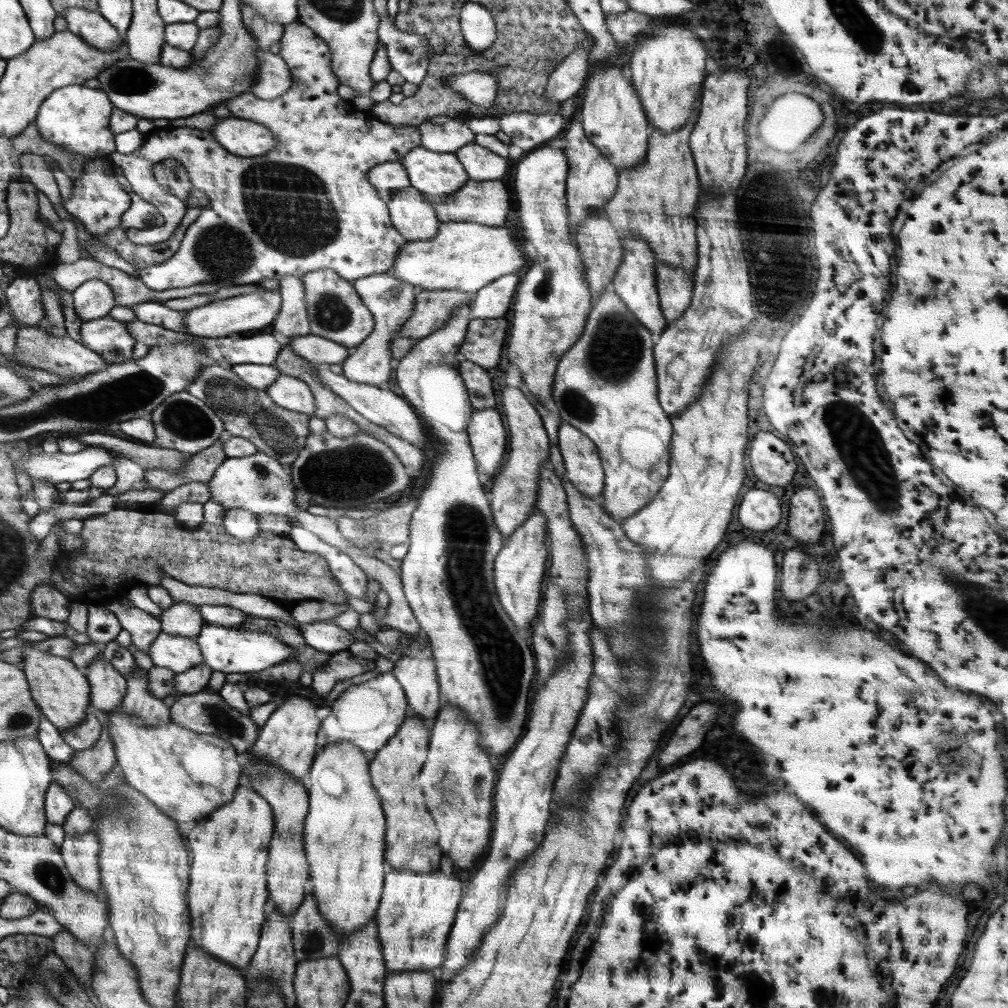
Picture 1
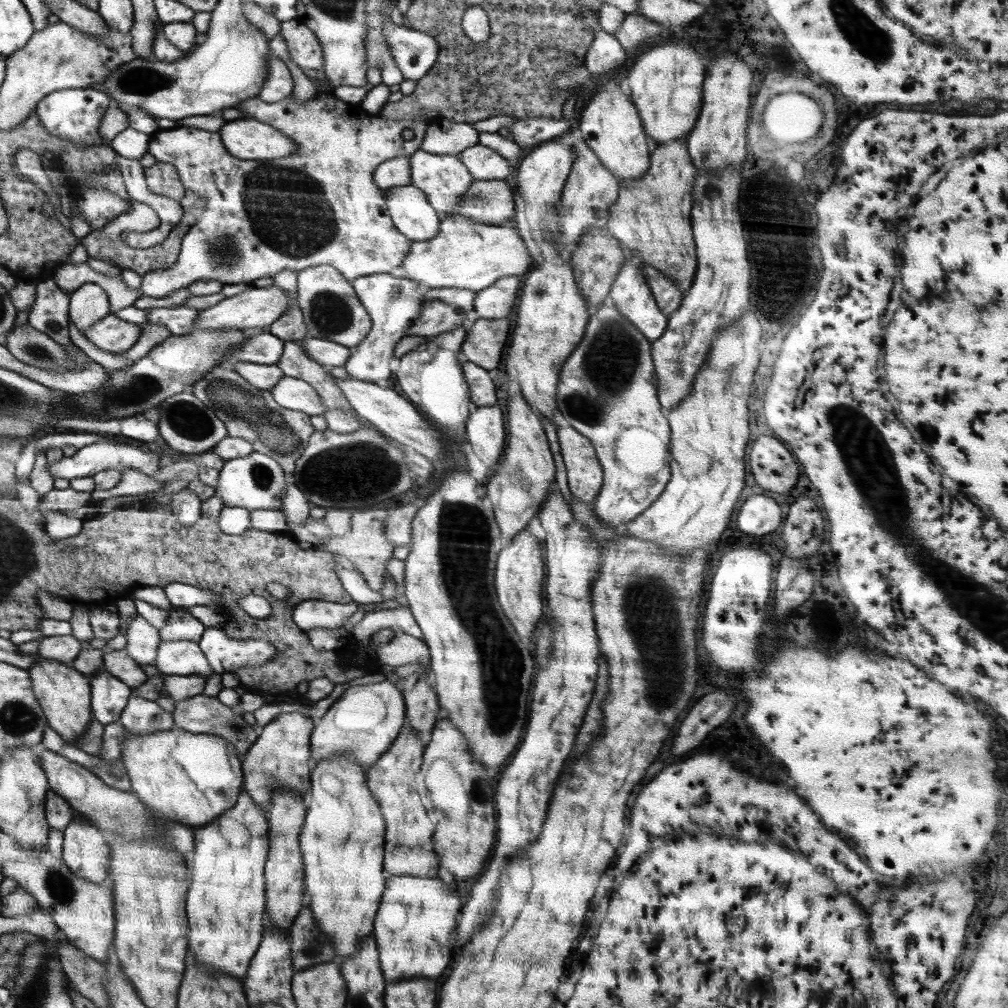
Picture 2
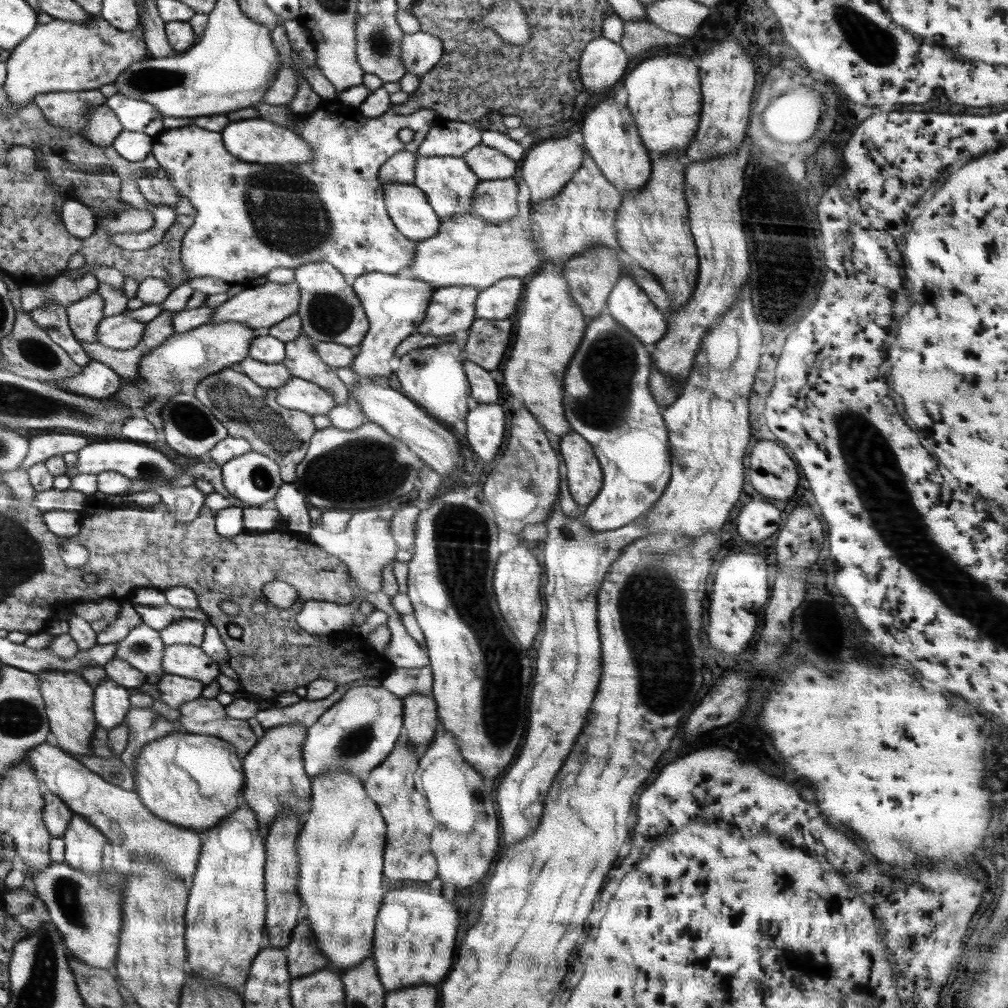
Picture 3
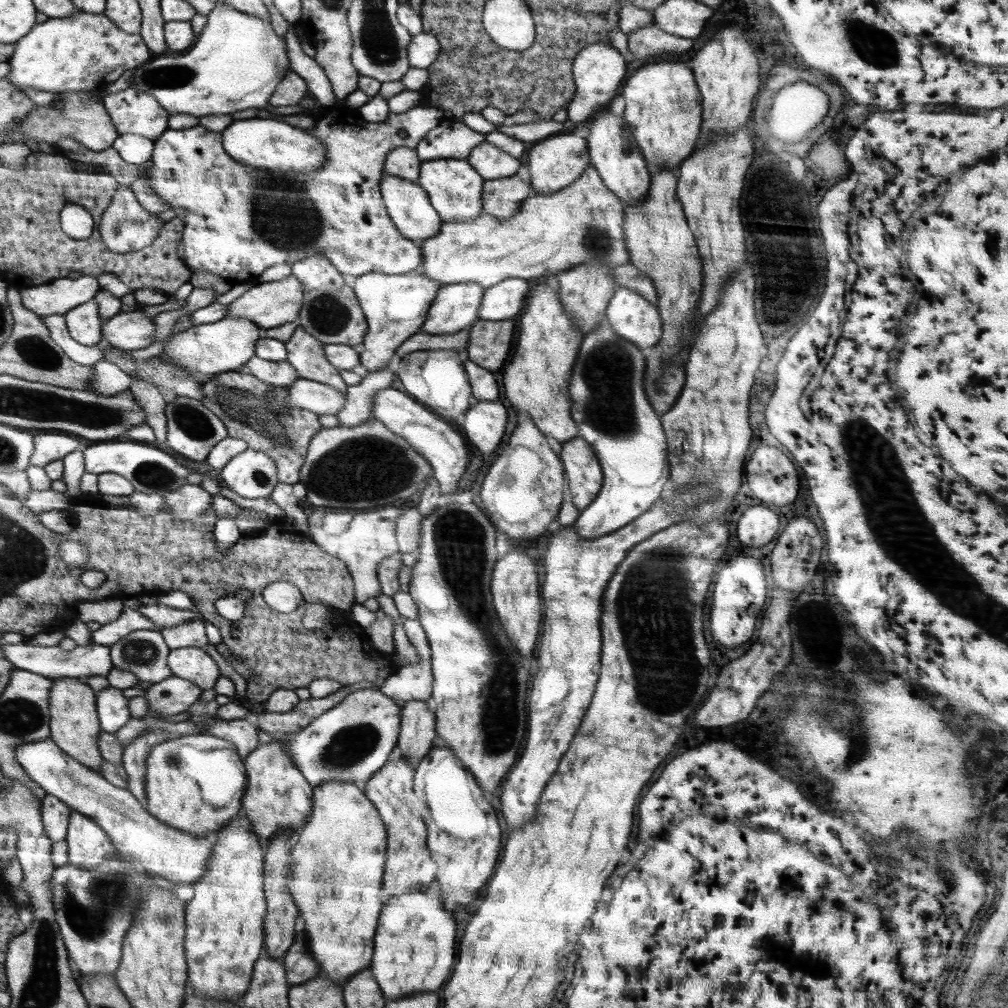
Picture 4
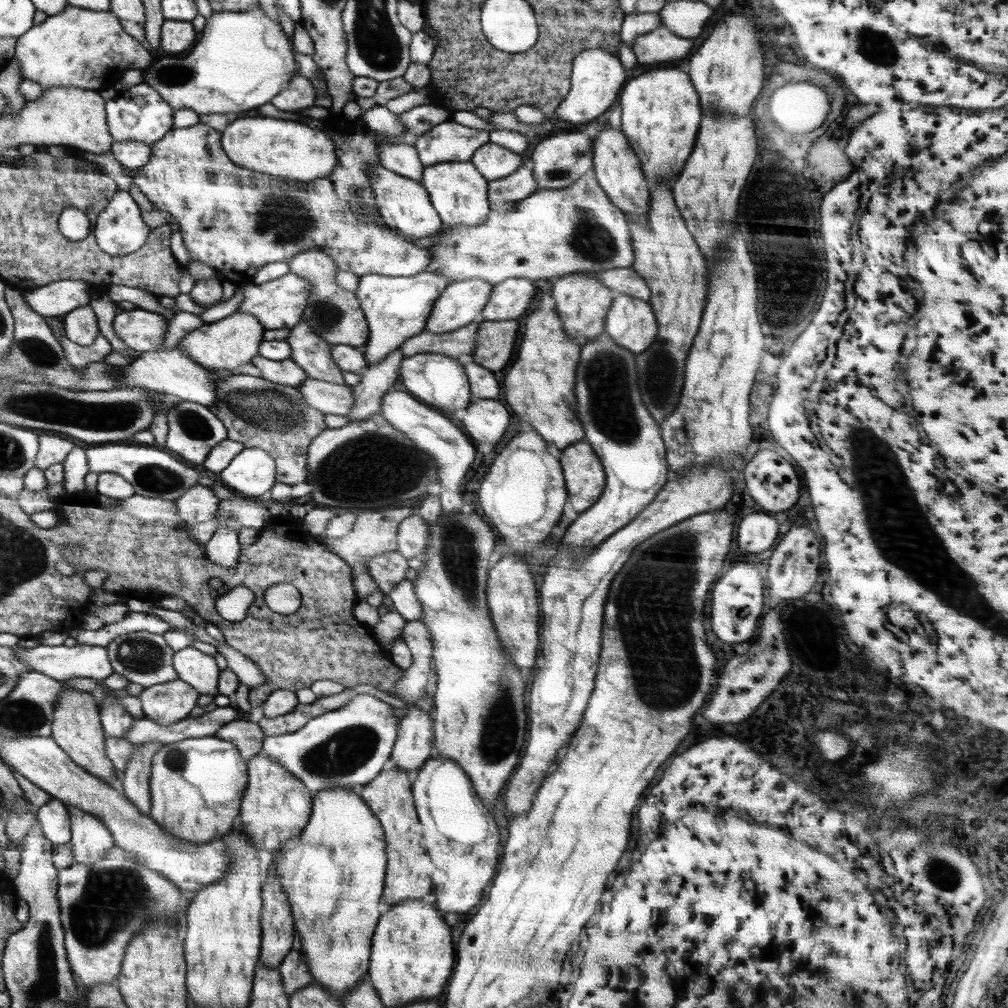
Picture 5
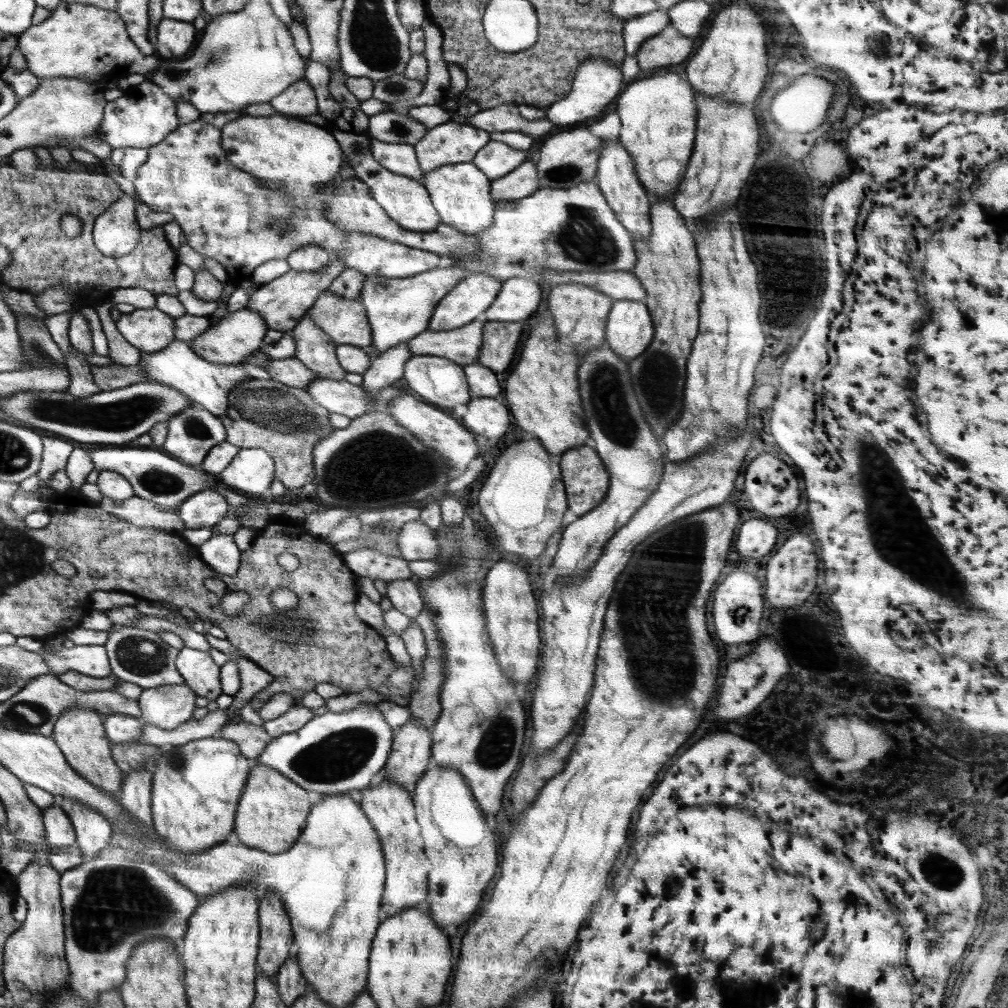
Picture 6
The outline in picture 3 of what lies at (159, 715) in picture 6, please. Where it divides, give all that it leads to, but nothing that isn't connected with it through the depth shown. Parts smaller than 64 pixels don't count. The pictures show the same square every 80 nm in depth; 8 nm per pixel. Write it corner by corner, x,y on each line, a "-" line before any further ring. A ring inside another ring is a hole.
164,674
152,692
154,699
178,709
184,703
200,698
204,687
198,680
176,674

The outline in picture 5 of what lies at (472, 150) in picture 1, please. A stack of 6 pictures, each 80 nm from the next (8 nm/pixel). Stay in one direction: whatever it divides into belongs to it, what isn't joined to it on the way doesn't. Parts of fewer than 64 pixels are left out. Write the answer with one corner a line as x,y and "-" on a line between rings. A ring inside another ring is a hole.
490,140
474,152
470,162
489,181
503,179
522,166
520,153
512,152

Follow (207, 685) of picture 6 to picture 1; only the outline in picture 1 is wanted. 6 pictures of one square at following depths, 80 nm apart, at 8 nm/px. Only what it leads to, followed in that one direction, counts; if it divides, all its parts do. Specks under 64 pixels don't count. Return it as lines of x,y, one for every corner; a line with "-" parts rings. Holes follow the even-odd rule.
162,631
153,640
148,654
154,666
168,668
176,674
202,665
204,659
195,639
176,634
170,636

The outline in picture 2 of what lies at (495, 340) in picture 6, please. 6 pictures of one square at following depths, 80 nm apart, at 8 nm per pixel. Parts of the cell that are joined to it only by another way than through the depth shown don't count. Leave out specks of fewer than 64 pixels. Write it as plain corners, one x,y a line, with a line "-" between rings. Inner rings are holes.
506,317
475,320
462,343
462,359
492,370
502,360
504,348
508,348
508,337
510,321

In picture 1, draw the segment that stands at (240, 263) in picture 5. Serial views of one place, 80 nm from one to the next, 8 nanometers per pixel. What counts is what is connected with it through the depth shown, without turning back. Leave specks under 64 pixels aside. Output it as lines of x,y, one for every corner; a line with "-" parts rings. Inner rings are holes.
296,21
290,24
283,25
283,35
279,40
280,53
279,55
285,61
285,64
290,70
290,78
292,80
292,87
284,93
284,95
273,100
261,100
251,94
250,92
238,95
236,100
232,99
228,102
228,110
232,117
240,119
250,118
260,122
262,126
266,126
272,136
277,138
279,144
275,146
268,154
261,154
260,156
236,156
231,155
225,148
220,146
217,140
212,140
212,132
209,130
200,131
200,128
183,128
172,126
168,129
161,131
155,130
146,136
145,142
138,151
131,155
124,155
124,176
126,180
132,185
132,190
136,195
146,201
150,200
150,184
152,184
152,166
163,160
174,158
177,160
188,173
188,180
194,186
208,197
208,205
200,209
199,217
188,227
184,235
183,246
179,248
172,259
167,260
162,264
156,266
145,266
144,268
136,268
139,279
152,290
168,290
169,288
182,288
185,286
192,286
194,283
216,283
218,288
227,286
238,286
241,284
258,284
266,278
276,278
280,280
283,276
297,276
300,280
303,274
312,272
321,268
332,269
338,276
345,278
349,281
355,281
363,276
370,276
374,273
386,273
393,266
395,266
396,257
399,255
399,250
405,245
407,240
392,226
391,218
389,217
389,208
384,200
378,198
374,186
368,182
368,171
378,164
388,161
400,161
408,152
413,148
421,146
421,132
418,127
410,125
394,125
386,124
381,120
377,120
371,111
364,114
360,108
356,108
356,104
352,103
352,99
358,95
352,88
346,84
340,84
336,75
332,73
332,53
326,45
326,41
320,38
312,29
304,26
304,24
297,23

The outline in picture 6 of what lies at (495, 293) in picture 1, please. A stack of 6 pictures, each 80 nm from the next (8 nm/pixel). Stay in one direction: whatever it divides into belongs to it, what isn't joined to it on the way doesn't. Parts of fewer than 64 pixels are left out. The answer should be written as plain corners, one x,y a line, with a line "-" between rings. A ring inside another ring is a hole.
512,277
504,280
499,294
485,315
489,321
500,323
526,320
539,308
541,297
538,280

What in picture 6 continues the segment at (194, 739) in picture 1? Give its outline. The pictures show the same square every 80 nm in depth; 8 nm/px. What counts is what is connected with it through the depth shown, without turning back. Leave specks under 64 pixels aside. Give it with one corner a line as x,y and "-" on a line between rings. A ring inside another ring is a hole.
218,735
186,745
166,745
154,766
153,830
172,850
184,854
202,852
232,840
237,804
251,767
252,761
240,752
235,742

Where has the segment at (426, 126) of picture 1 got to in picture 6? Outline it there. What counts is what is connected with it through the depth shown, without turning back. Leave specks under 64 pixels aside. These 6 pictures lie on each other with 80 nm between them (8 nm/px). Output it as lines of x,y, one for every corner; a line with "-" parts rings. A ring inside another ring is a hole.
451,120
427,131
414,145
423,175
445,164
470,162
491,141
491,133

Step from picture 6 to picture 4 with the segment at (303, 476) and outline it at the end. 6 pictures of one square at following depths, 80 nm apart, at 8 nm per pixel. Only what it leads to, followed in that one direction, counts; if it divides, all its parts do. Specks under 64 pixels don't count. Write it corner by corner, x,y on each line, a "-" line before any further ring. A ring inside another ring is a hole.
226,371
216,374
210,381
202,384
204,393
201,401
211,410
228,429
228,434
234,438
247,442
250,448
262,451
276,463
277,477
280,483
294,484
300,480
300,467
304,464
309,442
312,437
323,428
315,412
305,411
303,408
293,407
288,402
289,390
287,387
274,387
262,383
255,376
238,371

